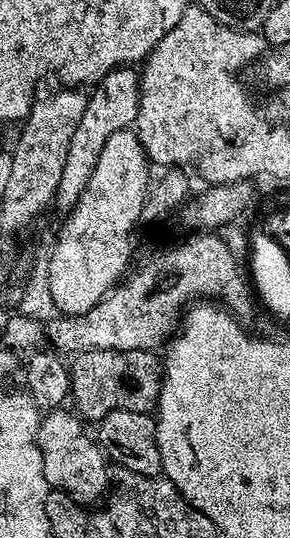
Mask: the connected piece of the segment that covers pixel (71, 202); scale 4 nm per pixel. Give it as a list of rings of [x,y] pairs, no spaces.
[[[134,66],[117,68],[104,74],[104,78],[89,89],[84,114],[72,134],[64,171],[60,173],[60,186],[56,186],[54,195],[53,207],[59,208],[62,214],[81,205],[88,190],[88,182],[92,182],[96,174],[96,162],[100,162],[100,154],[104,154],[104,146],[108,146],[108,138],[117,132],[127,131],[137,121],[140,106],[139,75],[139,69]]]

